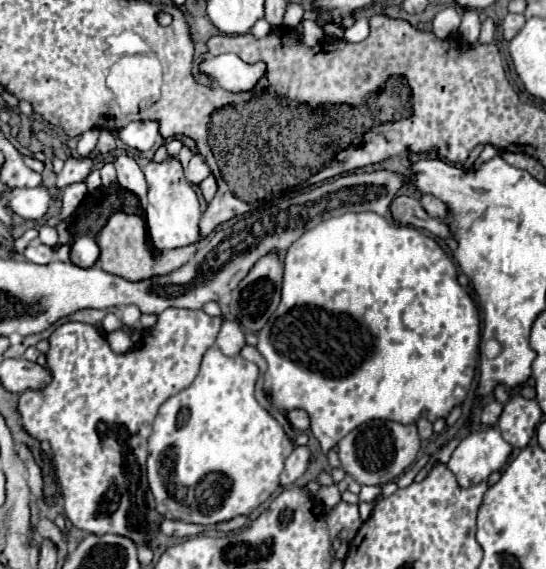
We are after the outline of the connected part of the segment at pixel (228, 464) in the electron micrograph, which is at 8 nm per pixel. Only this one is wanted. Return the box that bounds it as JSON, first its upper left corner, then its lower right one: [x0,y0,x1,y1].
[147,345,293,525]

